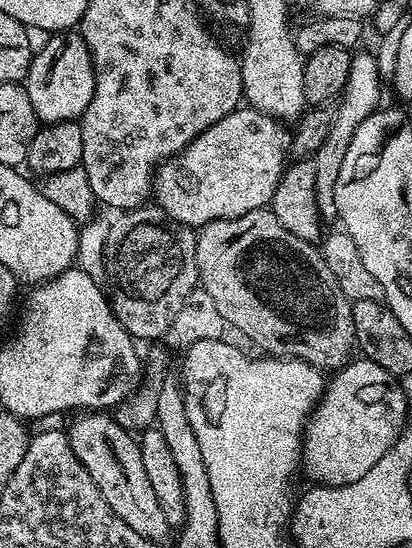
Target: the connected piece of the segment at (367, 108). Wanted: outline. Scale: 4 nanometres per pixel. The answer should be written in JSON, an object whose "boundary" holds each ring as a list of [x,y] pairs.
{"boundary":[[[355,54],[350,61],[348,81],[336,106],[333,108],[332,129],[328,129],[328,137],[324,137],[324,145],[316,149],[312,156],[316,165],[316,209],[323,220],[334,221],[338,218],[336,209],[336,181],[340,177],[340,168],[344,165],[344,153],[348,153],[348,145],[352,145],[352,137],[356,137],[356,129],[373,111],[379,110],[382,99],[384,78],[378,72],[377,61],[373,54]]]}

